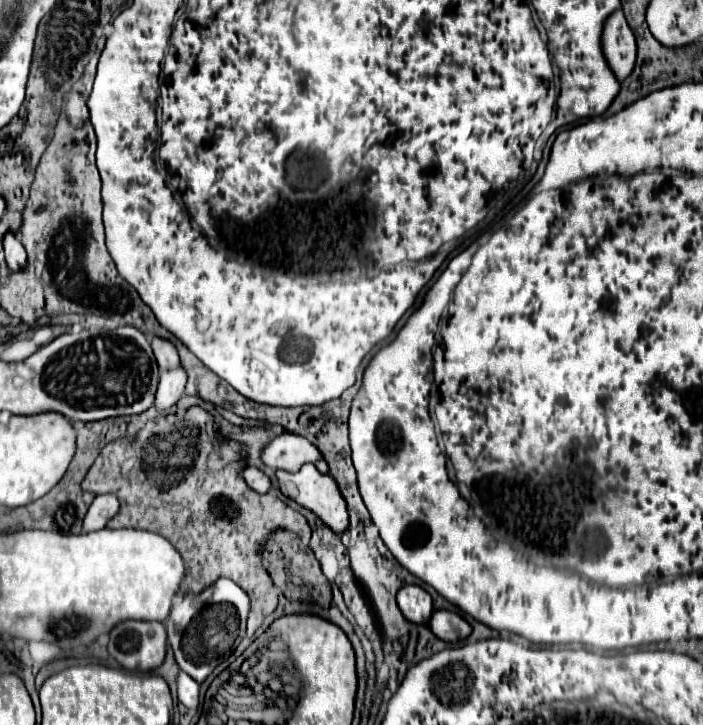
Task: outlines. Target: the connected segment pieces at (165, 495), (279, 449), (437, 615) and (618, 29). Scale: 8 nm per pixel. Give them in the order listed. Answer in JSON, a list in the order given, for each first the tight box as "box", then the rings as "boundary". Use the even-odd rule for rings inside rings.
[{"box":[82,406,310,638],"boundary":[[[194,406],[184,414],[166,414],[148,422],[146,428],[134,440],[118,440],[110,442],[102,448],[98,460],[88,470],[82,488],[94,494],[116,494],[120,500],[120,512],[110,520],[108,528],[136,528],[150,530],[174,544],[174,548],[182,554],[186,564],[186,580],[182,582],[182,596],[196,596],[214,584],[218,578],[234,580],[252,600],[250,616],[248,616],[248,638],[262,626],[264,618],[272,614],[278,606],[278,588],[270,578],[266,560],[262,556],[262,546],[278,528],[296,532],[304,544],[310,542],[310,526],[306,518],[294,508],[286,506],[280,498],[272,494],[258,494],[246,486],[246,482],[238,476],[242,470],[242,446],[236,442],[228,442],[220,436],[214,418],[202,408]],[[216,452],[220,458],[218,470],[208,470],[208,456]]]},{"box":[260,432,328,474],"boundary":[[[282,432],[274,436],[260,452],[260,458],[270,468],[282,468],[282,470],[298,470],[302,464],[312,462],[322,474],[328,474],[328,466],[306,438],[290,432]]]},{"box":[430,610,472,642],"boundary":[[[436,610],[432,614],[430,628],[438,638],[442,638],[446,642],[462,640],[472,632],[470,624],[464,618],[460,618],[456,612],[448,612],[448,610]]]},{"box":[602,12,636,80],"boundary":[[[614,12],[605,22],[602,50],[618,80],[624,80],[636,62],[636,40],[622,12]]]}]

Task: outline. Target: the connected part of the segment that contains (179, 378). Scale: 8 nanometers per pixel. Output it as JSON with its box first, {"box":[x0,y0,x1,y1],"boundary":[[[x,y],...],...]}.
{"box":[154,368,186,414],"boundary":[[[176,368],[174,372],[162,372],[160,384],[156,390],[154,408],[160,414],[166,412],[168,408],[172,408],[182,398],[184,386],[186,386],[186,372],[182,372],[182,368]]]}

